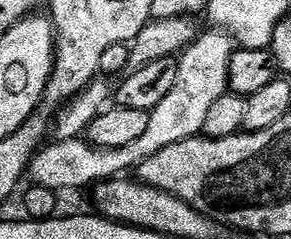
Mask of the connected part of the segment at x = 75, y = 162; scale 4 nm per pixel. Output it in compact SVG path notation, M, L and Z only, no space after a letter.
M223 31L201 32L196 40L179 54L178 80L174 82L174 91L150 111L150 123L142 134L142 139L129 143L126 147L98 147L86 139L70 141L53 140L53 145L45 144L40 152L28 164L27 176L31 184L50 187L57 191L63 189L84 189L95 187L102 181L123 178L131 171L139 170L150 155L158 155L162 147L170 143L182 143L191 137L203 134L206 114L217 99L228 92L228 67L234 42Z

